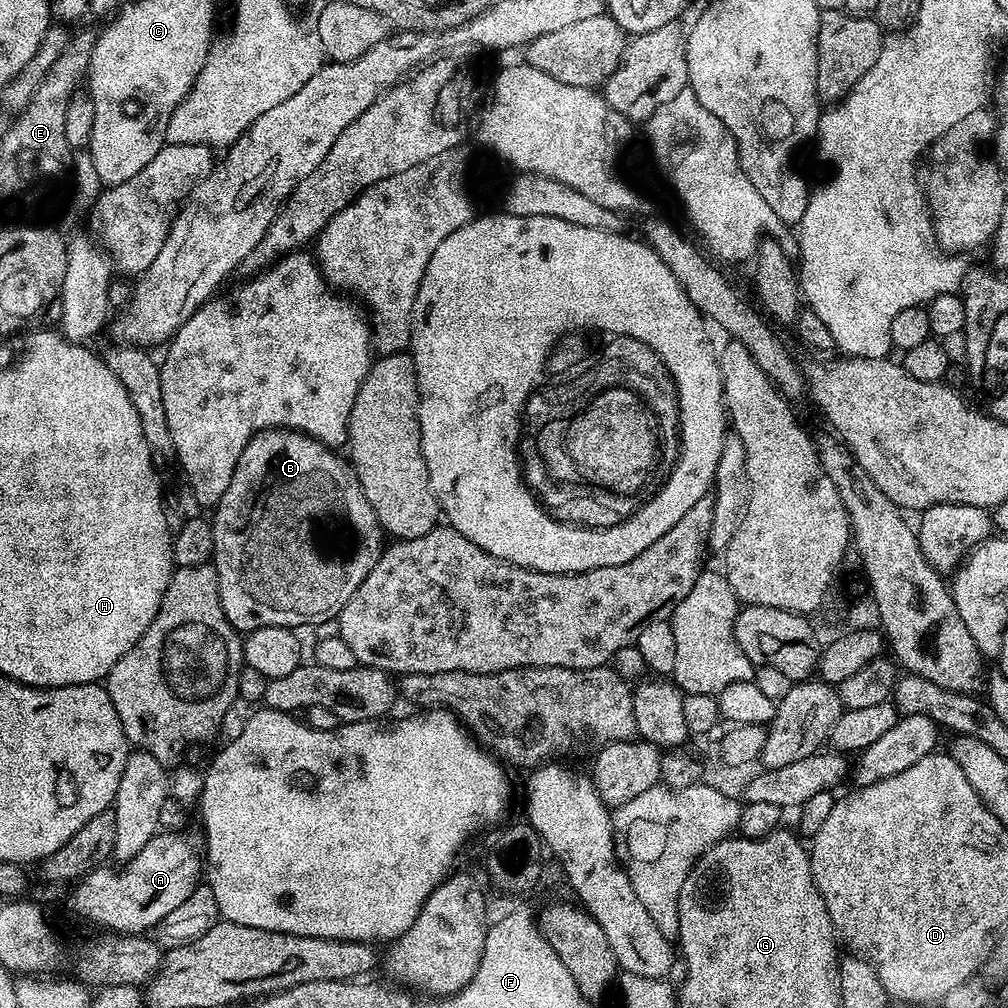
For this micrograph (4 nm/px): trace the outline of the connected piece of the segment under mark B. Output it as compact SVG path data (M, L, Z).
M266 428L257 432L252 441L242 450L238 462L234 466L234 474L230 478L230 486L226 486L226 494L214 505L216 517L211 517L214 548L211 563L218 574L218 590L222 610L230 622L230 626L241 634L252 632L262 626L282 626L300 630L303 624L324 624L327 620L335 621L340 611L350 602L354 590L366 582L366 574L374 570L382 551L380 536L382 529L370 502L366 502L366 494L362 494L362 486L356 477L351 463L339 451L333 450L320 440L291 428Z

